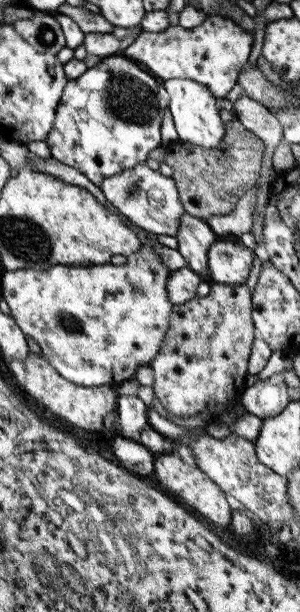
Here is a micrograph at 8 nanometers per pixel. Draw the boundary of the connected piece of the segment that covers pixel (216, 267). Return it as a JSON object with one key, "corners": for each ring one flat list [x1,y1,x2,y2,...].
{"corners":[[217,240,208,249,207,279,225,285,243,285,251,271,254,251,243,242]]}

